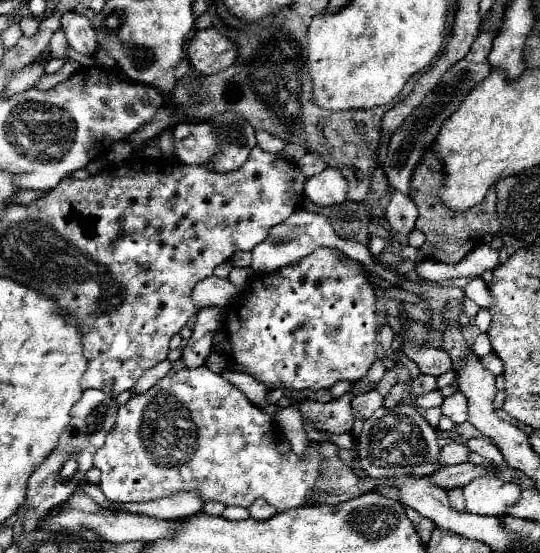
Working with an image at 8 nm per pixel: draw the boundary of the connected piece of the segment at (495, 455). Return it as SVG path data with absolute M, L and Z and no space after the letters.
M472 437L472 439L466 441L466 447L468 447L470 451L482 455L484 459L492 461L492 463L498 465L498 467L504 465L504 457L502 457L500 449L498 449L490 439L486 439L486 437Z

